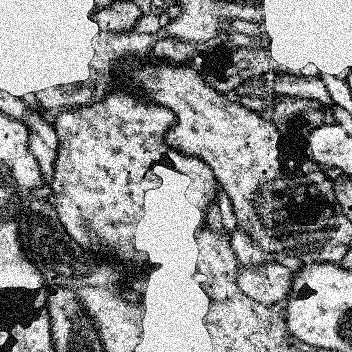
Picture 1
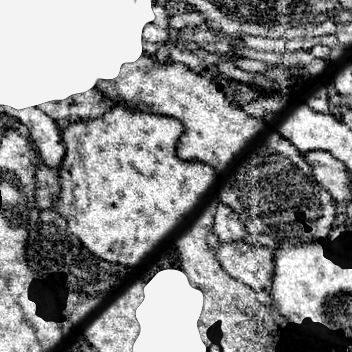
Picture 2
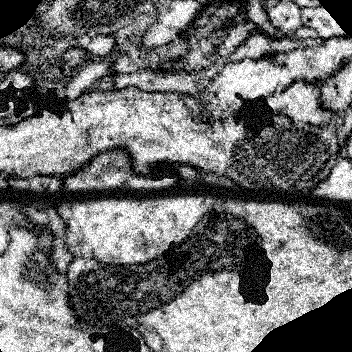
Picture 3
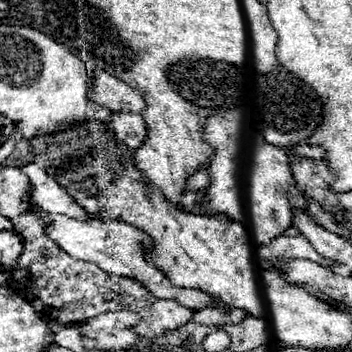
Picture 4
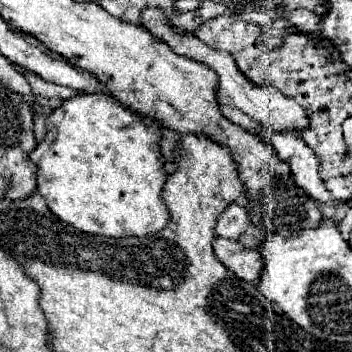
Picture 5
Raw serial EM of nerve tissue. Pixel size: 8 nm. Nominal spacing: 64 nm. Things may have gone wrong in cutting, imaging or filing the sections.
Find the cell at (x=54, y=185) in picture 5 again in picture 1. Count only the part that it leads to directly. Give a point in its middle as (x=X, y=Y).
(x=123, y=194)

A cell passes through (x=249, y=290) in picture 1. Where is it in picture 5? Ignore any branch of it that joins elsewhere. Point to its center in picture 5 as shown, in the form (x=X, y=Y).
(x=246, y=263)

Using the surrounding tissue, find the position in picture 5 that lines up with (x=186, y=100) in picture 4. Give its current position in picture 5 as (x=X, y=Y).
(x=182, y=251)

